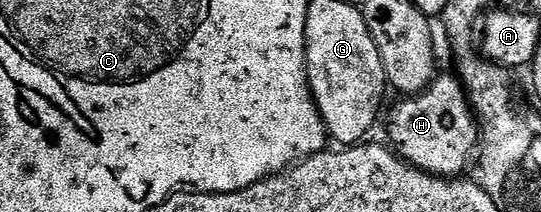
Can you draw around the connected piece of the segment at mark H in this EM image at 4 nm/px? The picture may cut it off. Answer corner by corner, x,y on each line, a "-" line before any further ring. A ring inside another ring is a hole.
439,73
421,94
401,99
402,103
390,114
389,145
415,170
454,180
465,175
462,173
469,162
471,165
480,142
480,131
461,81
450,74

